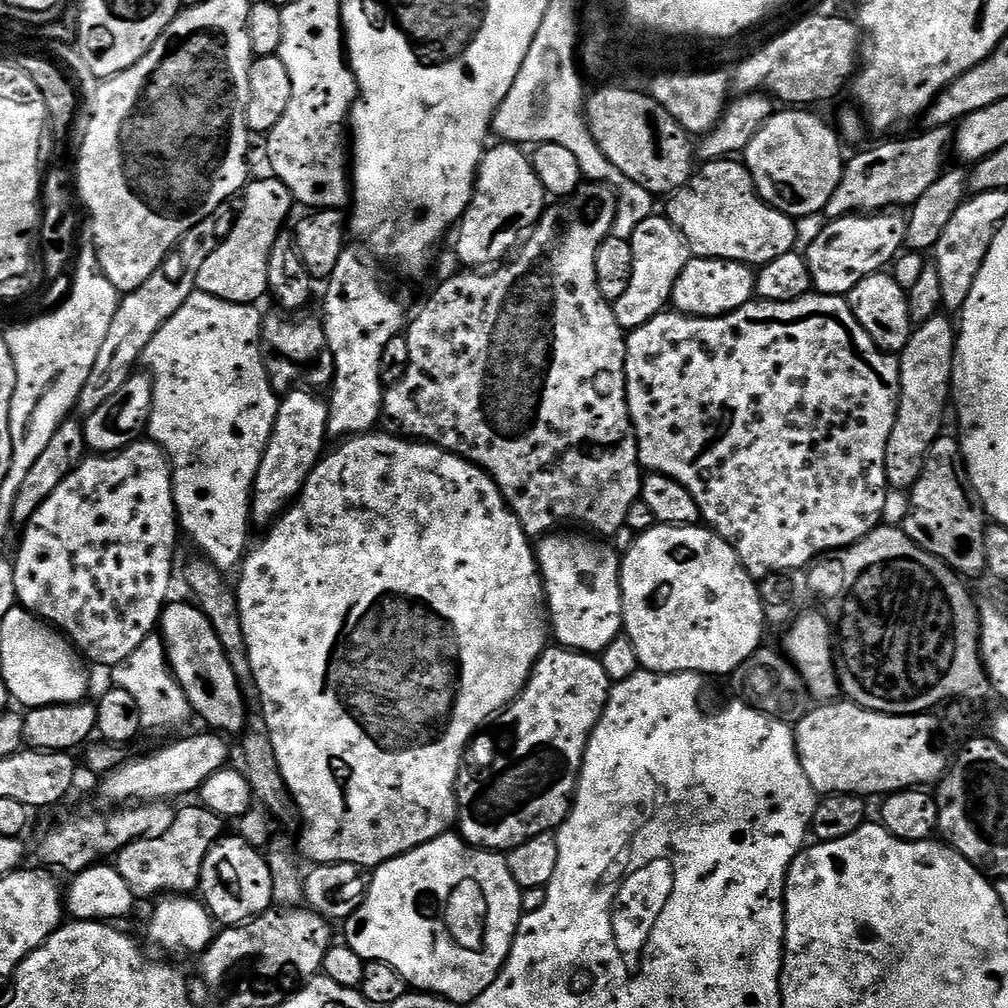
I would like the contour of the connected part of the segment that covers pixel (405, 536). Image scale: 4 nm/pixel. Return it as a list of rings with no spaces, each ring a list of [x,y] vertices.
[[[373,430],[353,434],[340,444],[336,449],[329,451],[314,466],[310,478],[304,483],[303,490],[296,497],[294,503],[267,529],[268,537],[245,555],[240,572],[240,584],[235,585],[236,601],[240,606],[240,617],[243,620],[243,634],[247,640],[247,650],[250,654],[252,673],[256,678],[256,692],[264,703],[262,715],[264,726],[274,746],[274,754],[278,758],[278,766],[282,770],[282,778],[286,786],[291,790],[292,797],[296,799],[296,805],[300,811],[302,831],[298,837],[298,848],[305,857],[312,859],[313,865],[318,864],[357,864],[360,868],[375,870],[387,860],[406,854],[418,846],[422,846],[428,840],[433,840],[445,835],[448,828],[458,820],[458,785],[462,765],[466,760],[468,745],[473,736],[481,731],[497,714],[504,711],[517,696],[523,692],[532,676],[536,663],[550,644],[550,617],[548,605],[544,595],[544,577],[540,575],[540,565],[536,563],[536,554],[533,541],[524,533],[520,520],[508,509],[508,503],[504,501],[499,486],[492,480],[487,472],[480,469],[479,464],[472,464],[452,452],[446,451],[433,444],[425,444],[418,440],[410,440],[391,431],[380,432]]]

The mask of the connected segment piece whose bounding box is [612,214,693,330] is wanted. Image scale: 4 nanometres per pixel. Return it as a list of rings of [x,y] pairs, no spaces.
[[[653,214],[646,218],[631,239],[634,250],[634,274],[630,278],[630,286],[626,286],[626,294],[612,304],[614,314],[620,327],[631,330],[650,322],[657,314],[669,307],[674,284],[678,282],[678,274],[693,259],[686,238],[669,222],[667,215]]]

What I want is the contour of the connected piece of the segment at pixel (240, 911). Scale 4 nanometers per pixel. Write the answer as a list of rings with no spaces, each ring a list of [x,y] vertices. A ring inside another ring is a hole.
[[[225,834],[208,851],[202,862],[199,895],[217,925],[246,924],[255,916],[273,907],[274,882],[270,866],[264,860],[261,849],[248,844],[239,834]],[[204,895],[204,896],[203,896]]]

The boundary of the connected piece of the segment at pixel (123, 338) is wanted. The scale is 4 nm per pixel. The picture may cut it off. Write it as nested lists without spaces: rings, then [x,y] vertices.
[[[190,266],[181,276],[161,270],[146,278],[138,290],[127,293],[121,299],[118,310],[114,314],[114,322],[110,322],[110,330],[106,334],[106,342],[102,342],[102,350],[98,350],[98,362],[94,362],[94,370],[90,370],[90,378],[86,378],[86,386],[82,386],[82,394],[78,405],[81,413],[87,414],[98,410],[110,394],[121,388],[137,371],[136,363],[141,363],[142,357],[147,353],[150,342],[162,330],[162,326],[197,291],[196,268]]]

